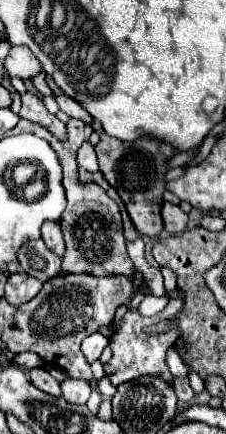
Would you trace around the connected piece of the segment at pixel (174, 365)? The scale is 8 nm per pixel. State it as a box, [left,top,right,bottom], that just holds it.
[166,346,188,376]

